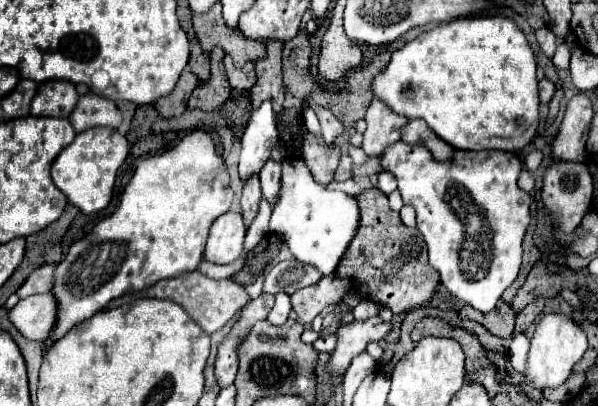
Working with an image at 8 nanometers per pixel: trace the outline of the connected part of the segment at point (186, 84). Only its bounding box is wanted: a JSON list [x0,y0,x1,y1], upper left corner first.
[155,70,199,118]

